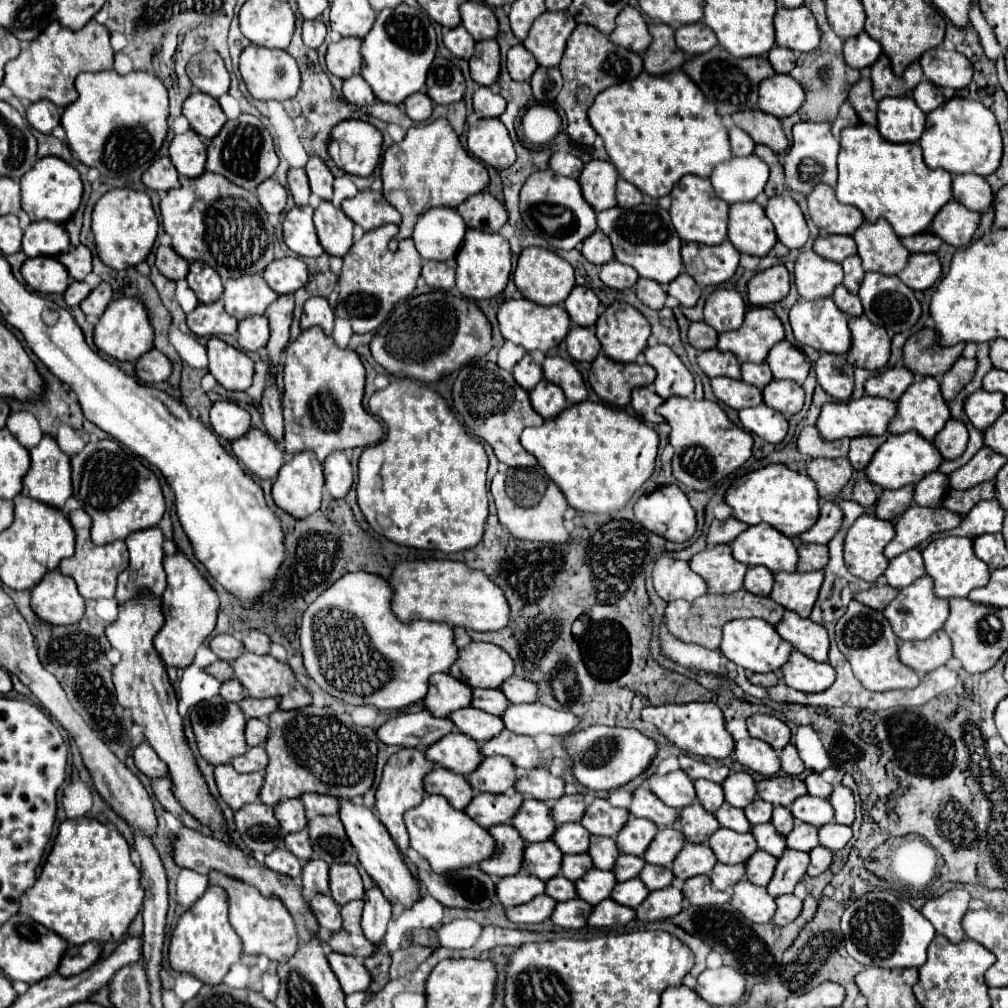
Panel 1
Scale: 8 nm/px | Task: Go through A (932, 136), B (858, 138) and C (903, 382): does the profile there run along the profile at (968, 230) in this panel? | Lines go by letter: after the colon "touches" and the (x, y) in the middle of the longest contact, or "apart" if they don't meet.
A: apart
B: touches (938, 210)
C: apart

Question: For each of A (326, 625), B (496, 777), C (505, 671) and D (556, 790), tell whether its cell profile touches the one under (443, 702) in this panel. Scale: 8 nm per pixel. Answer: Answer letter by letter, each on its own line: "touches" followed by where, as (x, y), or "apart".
A: touches (429, 679)
B: apart
C: touches (459, 680)
D: apart

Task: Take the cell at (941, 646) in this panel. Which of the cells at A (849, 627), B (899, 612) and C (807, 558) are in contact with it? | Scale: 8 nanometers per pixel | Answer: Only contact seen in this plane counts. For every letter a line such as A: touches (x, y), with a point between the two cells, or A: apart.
A: touches (903, 663)
B: touches (921, 640)
C: apart

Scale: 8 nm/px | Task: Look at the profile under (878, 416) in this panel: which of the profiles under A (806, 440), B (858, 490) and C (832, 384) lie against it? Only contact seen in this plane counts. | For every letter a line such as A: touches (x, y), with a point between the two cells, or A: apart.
A: touches (828, 440)
B: apart
C: touches (843, 400)

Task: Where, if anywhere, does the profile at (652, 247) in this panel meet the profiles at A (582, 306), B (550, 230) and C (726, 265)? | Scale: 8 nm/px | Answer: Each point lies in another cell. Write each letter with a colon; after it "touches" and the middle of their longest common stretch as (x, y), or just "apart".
A: apart
B: touches (596, 222)
C: touches (681, 257)

